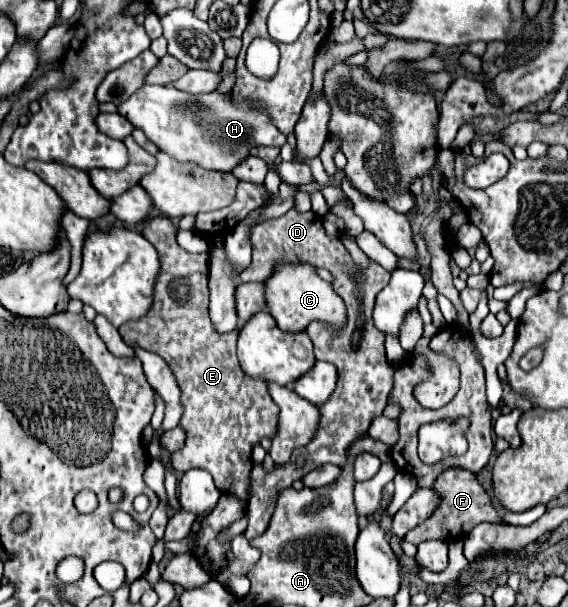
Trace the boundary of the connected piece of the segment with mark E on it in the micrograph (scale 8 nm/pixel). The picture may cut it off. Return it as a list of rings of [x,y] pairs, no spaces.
[[[156,216],[144,222],[144,238],[158,250],[162,270],[156,282],[156,294],[152,310],[138,322],[128,322],[120,328],[120,336],[128,346],[140,346],[142,350],[154,352],[166,360],[170,366],[178,388],[182,392],[180,402],[184,406],[180,426],[186,432],[186,444],[182,454],[172,454],[172,468],[176,472],[186,472],[192,468],[208,470],[214,476],[214,482],[222,494],[232,494],[240,500],[250,498],[250,470],[252,470],[252,448],[260,444],[262,438],[274,438],[278,428],[278,406],[268,394],[264,382],[248,378],[236,358],[236,340],[238,330],[220,334],[214,330],[208,316],[208,254],[190,254],[176,244],[176,226],[164,218]]]

